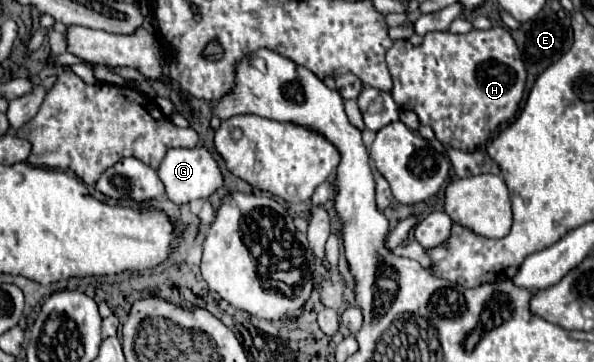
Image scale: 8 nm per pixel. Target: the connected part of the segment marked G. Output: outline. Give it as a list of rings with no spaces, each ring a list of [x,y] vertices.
[[[205,147],[169,149],[157,169],[157,175],[163,181],[165,193],[173,203],[189,203],[193,199],[207,199],[219,187],[223,187],[223,177],[217,167],[217,161],[213,159],[213,155]]]

